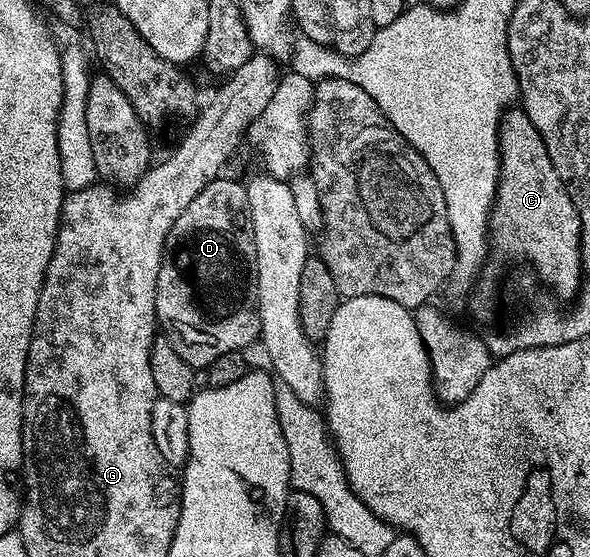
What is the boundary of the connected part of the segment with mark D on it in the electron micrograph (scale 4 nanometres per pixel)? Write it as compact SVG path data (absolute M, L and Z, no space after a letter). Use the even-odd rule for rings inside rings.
M218 177L209 182L195 197L195 201L191 201L191 205L187 205L187 209L183 209L183 213L179 213L179 217L175 217L175 225L171 225L169 235L165 238L165 252L159 265L159 281L155 281L157 321L158 324L165 326L166 323L169 326L166 331L164 328L163 338L171 341L175 353L179 353L179 357L183 357L183 361L187 361L187 365L191 365L195 369L209 367L211 361L215 361L215 357L223 357L223 353L244 352L245 347L258 342L261 334L261 322L259 321L259 309L257 308L257 254L255 253L255 237L251 225L251 209L247 201L247 189L244 182L239 181L239 183L236 183L233 179L225 178Z

